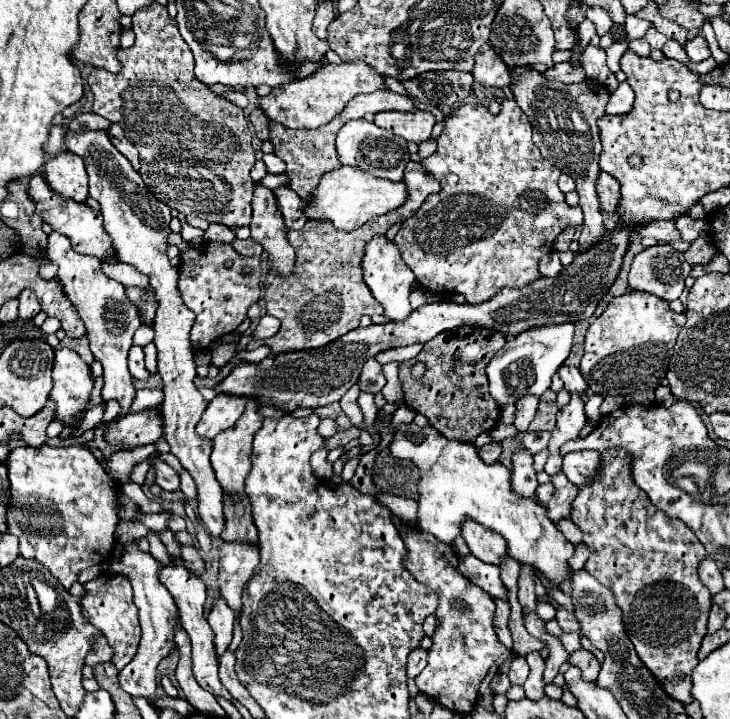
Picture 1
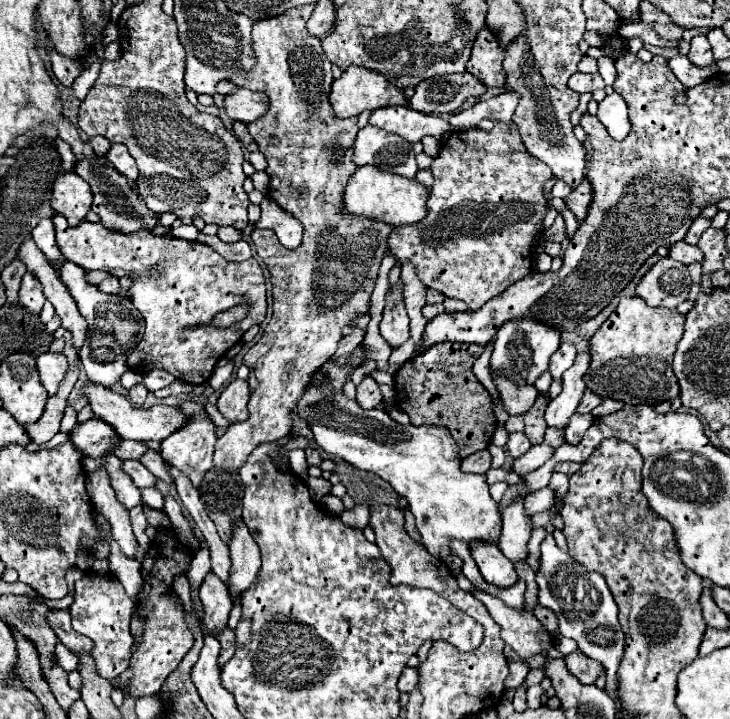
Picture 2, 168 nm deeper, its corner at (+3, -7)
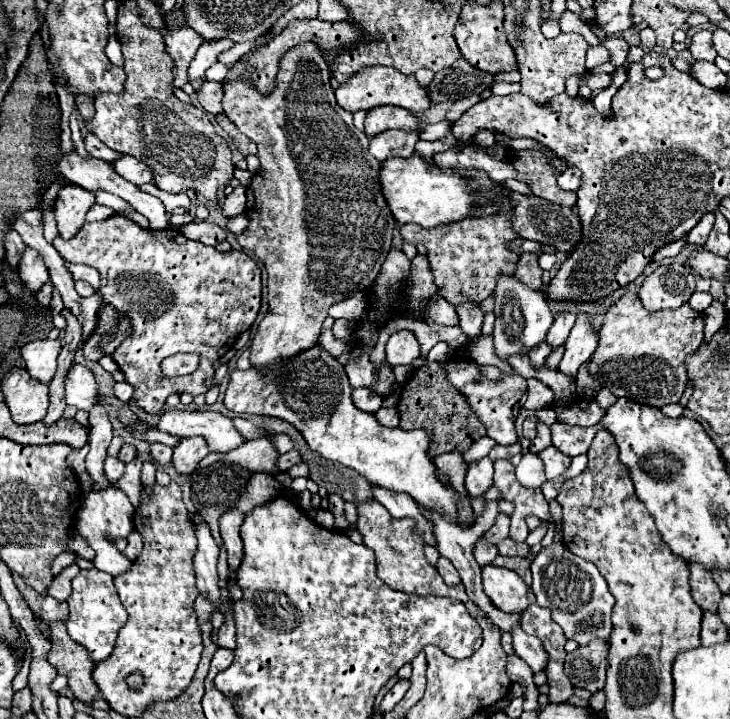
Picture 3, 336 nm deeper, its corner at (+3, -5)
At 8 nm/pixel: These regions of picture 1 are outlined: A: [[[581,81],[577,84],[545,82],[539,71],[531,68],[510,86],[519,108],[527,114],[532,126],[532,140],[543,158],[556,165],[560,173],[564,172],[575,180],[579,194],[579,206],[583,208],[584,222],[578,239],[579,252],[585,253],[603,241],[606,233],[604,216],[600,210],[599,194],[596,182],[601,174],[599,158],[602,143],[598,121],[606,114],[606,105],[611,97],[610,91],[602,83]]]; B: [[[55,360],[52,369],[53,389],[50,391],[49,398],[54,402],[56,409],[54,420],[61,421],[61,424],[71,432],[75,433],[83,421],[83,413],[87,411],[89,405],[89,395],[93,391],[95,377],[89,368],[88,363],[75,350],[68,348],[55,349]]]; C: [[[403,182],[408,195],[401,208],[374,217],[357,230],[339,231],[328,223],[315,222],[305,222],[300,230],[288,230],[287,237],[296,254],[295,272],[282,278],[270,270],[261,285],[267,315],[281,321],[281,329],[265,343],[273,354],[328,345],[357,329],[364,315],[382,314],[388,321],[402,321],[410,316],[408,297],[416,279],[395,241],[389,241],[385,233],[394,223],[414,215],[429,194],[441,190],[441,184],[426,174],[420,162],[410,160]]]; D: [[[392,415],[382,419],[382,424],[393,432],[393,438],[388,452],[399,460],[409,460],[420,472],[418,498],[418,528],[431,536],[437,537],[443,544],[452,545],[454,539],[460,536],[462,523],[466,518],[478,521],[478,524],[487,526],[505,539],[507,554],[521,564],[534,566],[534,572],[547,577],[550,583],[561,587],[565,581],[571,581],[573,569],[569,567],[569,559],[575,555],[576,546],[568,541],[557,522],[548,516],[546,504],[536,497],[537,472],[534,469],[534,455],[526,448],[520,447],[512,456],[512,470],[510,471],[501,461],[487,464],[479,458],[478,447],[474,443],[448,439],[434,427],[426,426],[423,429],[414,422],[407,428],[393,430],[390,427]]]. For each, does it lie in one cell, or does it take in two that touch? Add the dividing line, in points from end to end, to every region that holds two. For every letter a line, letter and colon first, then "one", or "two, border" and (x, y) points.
A: one
B: one
C: two, border (384, 234), (375, 235), (363, 247), (360, 261), (362, 279), (382, 307), (382, 314)
D: two, border (511, 471), (511, 488), (519, 495), (535, 496)

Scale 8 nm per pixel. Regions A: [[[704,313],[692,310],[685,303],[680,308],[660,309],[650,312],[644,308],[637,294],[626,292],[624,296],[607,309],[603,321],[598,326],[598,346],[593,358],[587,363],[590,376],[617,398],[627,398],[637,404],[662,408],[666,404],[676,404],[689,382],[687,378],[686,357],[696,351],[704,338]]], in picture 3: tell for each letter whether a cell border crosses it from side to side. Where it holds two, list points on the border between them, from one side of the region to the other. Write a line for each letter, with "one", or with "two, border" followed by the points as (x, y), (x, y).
A: one

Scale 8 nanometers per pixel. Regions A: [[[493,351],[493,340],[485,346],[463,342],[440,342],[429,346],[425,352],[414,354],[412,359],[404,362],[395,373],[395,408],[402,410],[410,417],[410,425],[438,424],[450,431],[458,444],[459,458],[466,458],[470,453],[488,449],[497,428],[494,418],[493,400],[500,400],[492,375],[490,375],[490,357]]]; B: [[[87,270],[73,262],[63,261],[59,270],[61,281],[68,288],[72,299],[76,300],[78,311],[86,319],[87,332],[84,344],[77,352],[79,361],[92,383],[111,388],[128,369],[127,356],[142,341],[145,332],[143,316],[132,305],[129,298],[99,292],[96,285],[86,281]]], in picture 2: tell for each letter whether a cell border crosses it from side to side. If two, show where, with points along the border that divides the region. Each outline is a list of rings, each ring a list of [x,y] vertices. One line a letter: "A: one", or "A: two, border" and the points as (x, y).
A: two, border (484, 346), (483, 351), (472, 365), (472, 372), (494, 399)
B: one

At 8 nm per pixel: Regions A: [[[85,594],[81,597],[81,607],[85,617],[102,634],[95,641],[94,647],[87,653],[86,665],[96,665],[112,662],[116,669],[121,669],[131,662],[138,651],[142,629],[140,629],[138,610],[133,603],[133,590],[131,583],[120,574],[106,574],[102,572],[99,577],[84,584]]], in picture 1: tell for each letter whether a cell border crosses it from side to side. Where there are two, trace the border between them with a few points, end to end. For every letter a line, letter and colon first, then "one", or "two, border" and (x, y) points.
A: two, border (102, 636), (111, 648), (113, 654), (111, 657), (112, 661)

